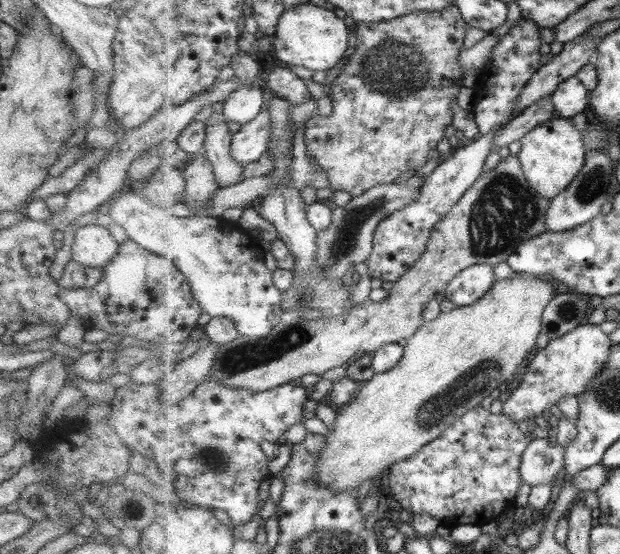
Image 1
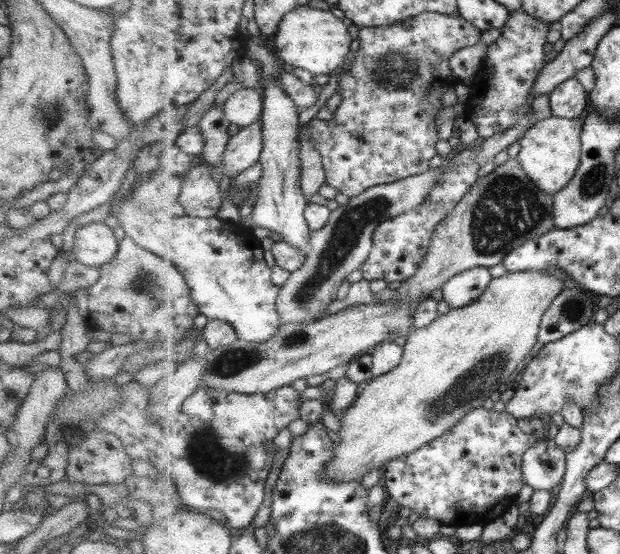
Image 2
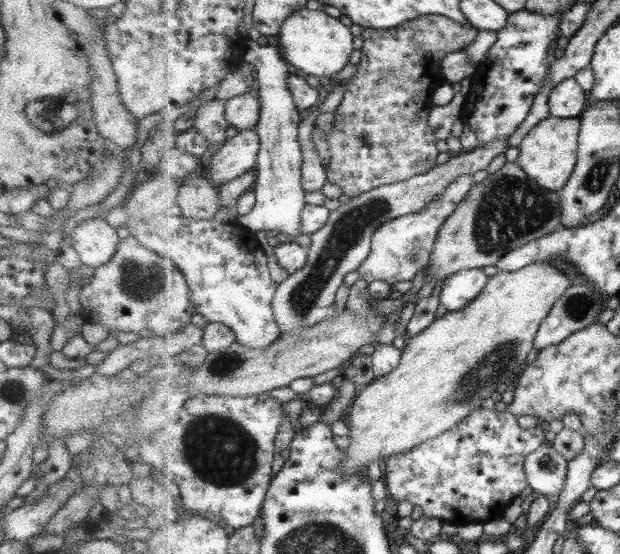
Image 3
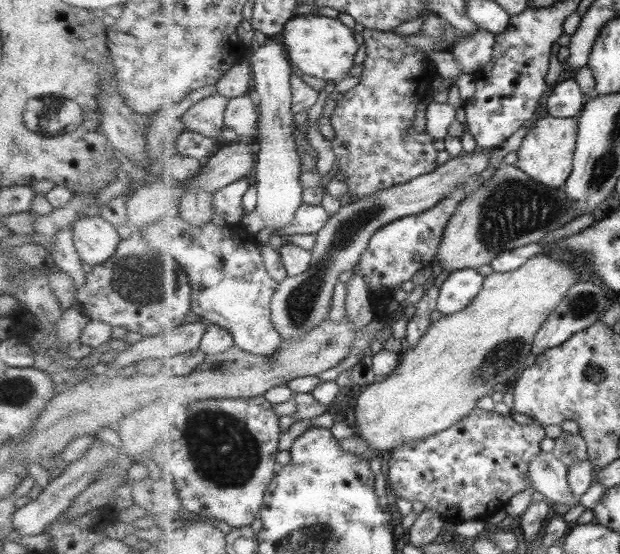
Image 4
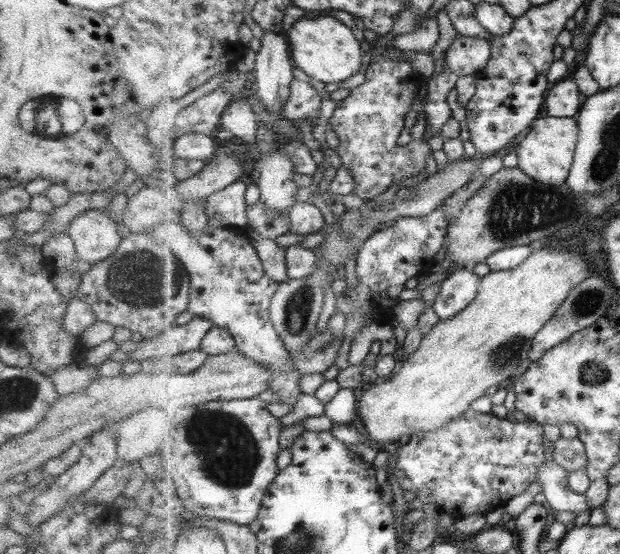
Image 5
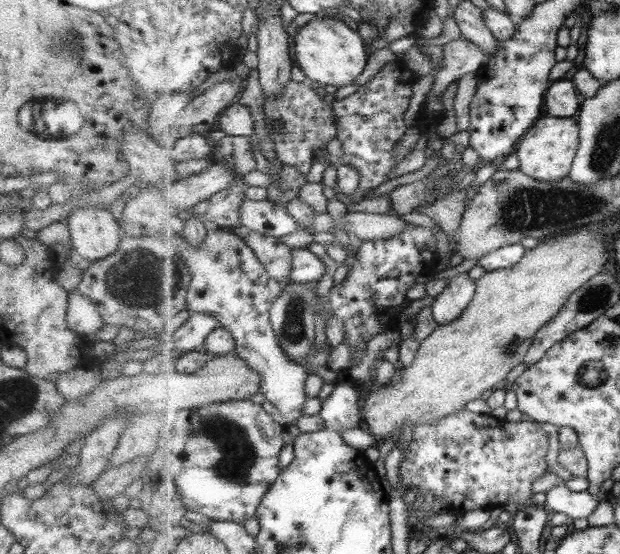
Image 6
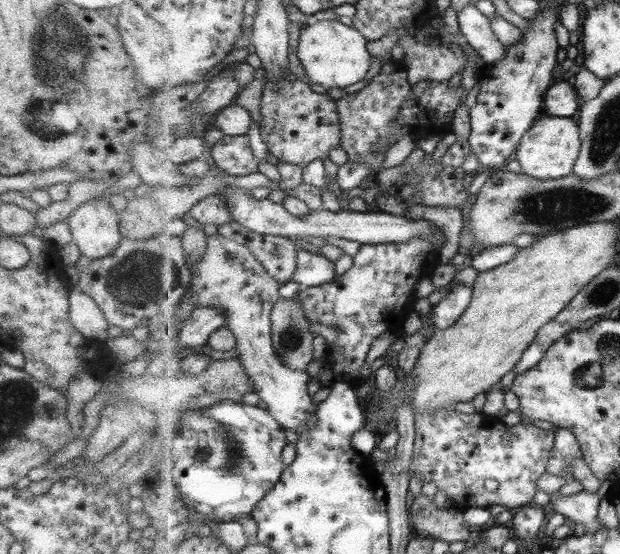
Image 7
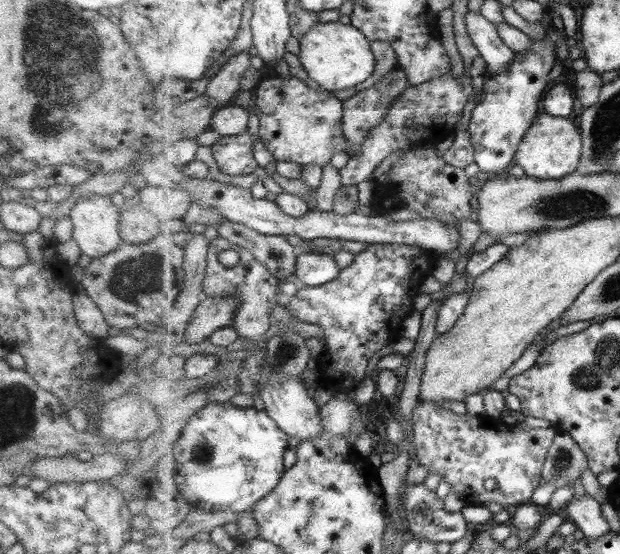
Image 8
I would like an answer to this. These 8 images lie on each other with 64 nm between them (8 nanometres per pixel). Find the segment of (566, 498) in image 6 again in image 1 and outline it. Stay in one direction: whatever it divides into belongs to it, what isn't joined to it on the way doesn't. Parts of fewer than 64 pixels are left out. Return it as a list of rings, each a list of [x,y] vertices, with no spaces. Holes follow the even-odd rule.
[[[534,438],[522,460],[522,477],[531,486],[555,482],[559,472],[566,470],[566,448],[557,440]]]

